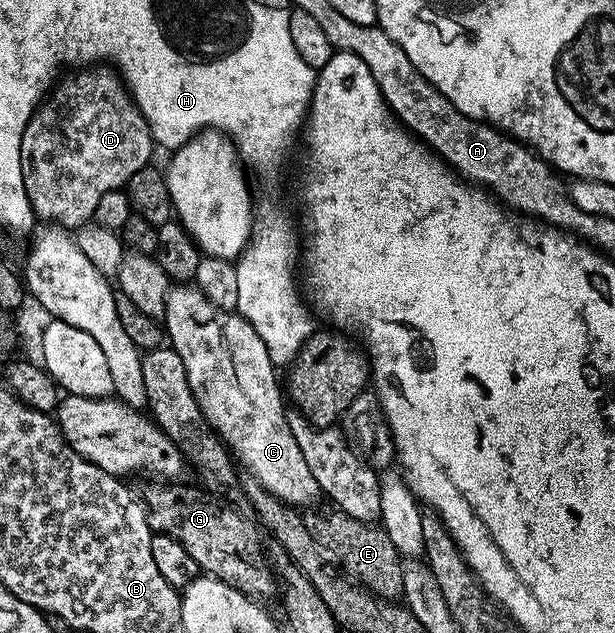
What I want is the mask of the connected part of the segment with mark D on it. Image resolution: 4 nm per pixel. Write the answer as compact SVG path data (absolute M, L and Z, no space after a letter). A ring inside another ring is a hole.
M87 65L76 71L79 71L76 75L65 76L66 74L64 74L58 80L58 83L60 82L59 88L57 88L57 83L54 90L35 108L35 112L31 115L31 120L25 125L25 133L21 137L21 173L23 174L25 193L31 202L31 210L35 212L36 216L44 224L68 229L78 229L94 220L95 210L97 209L97 204L101 201L101 197L110 191L126 188L129 177L133 177L133 173L137 173L137 169L148 166L152 162L151 150L156 150L157 147L155 140L151 137L151 126L145 121L145 117L132 101L131 94L124 87L118 71L107 65Z

